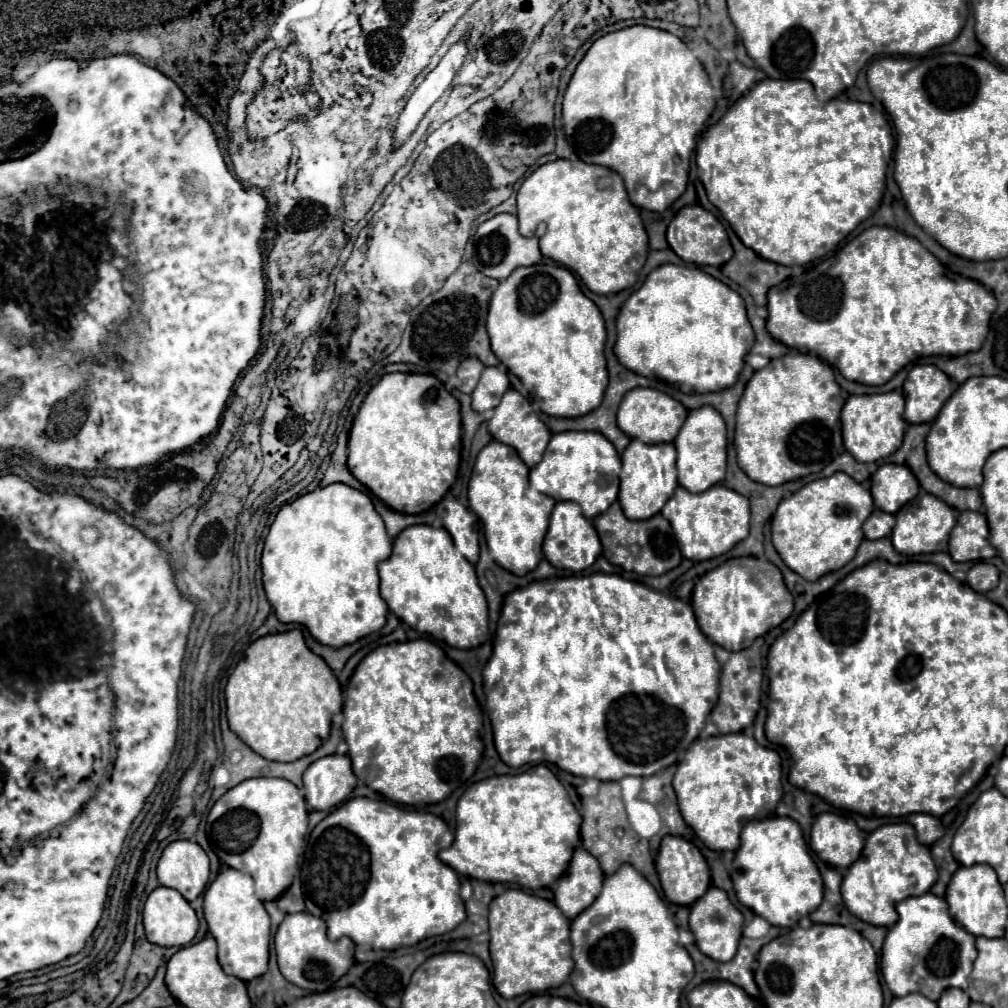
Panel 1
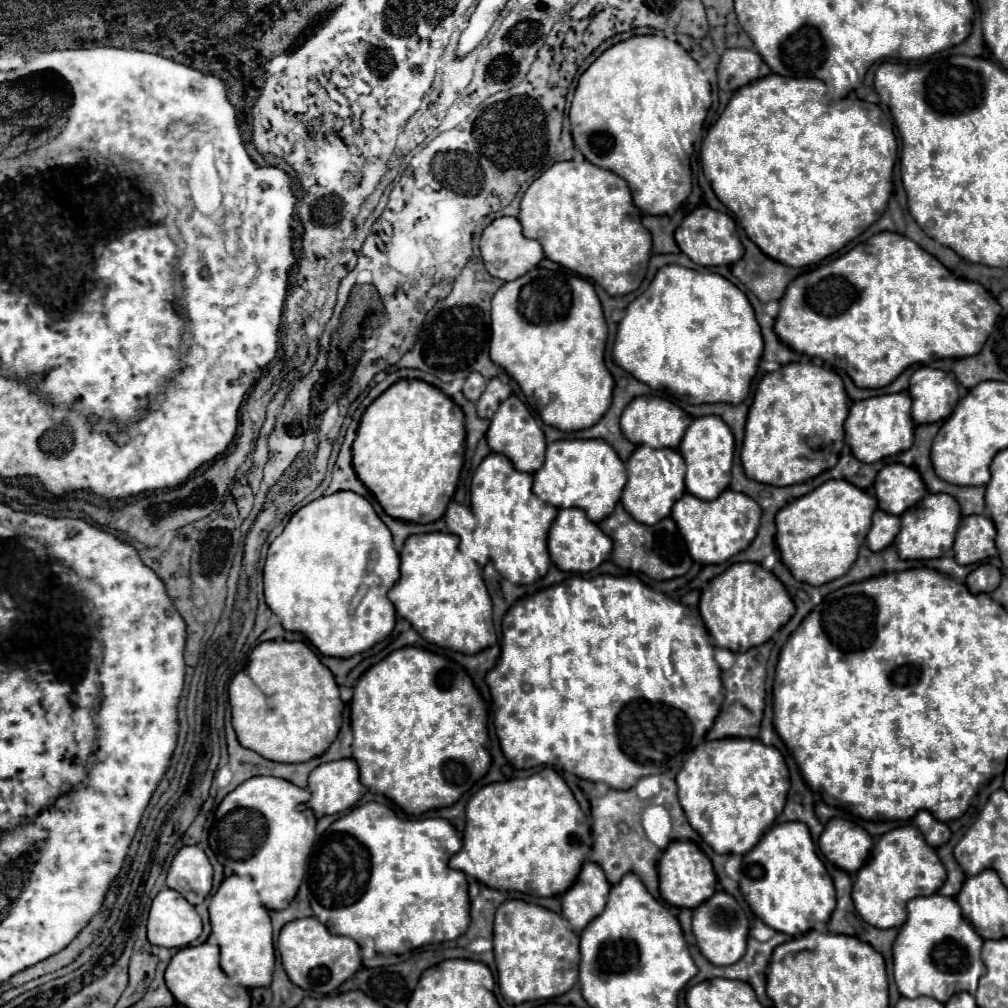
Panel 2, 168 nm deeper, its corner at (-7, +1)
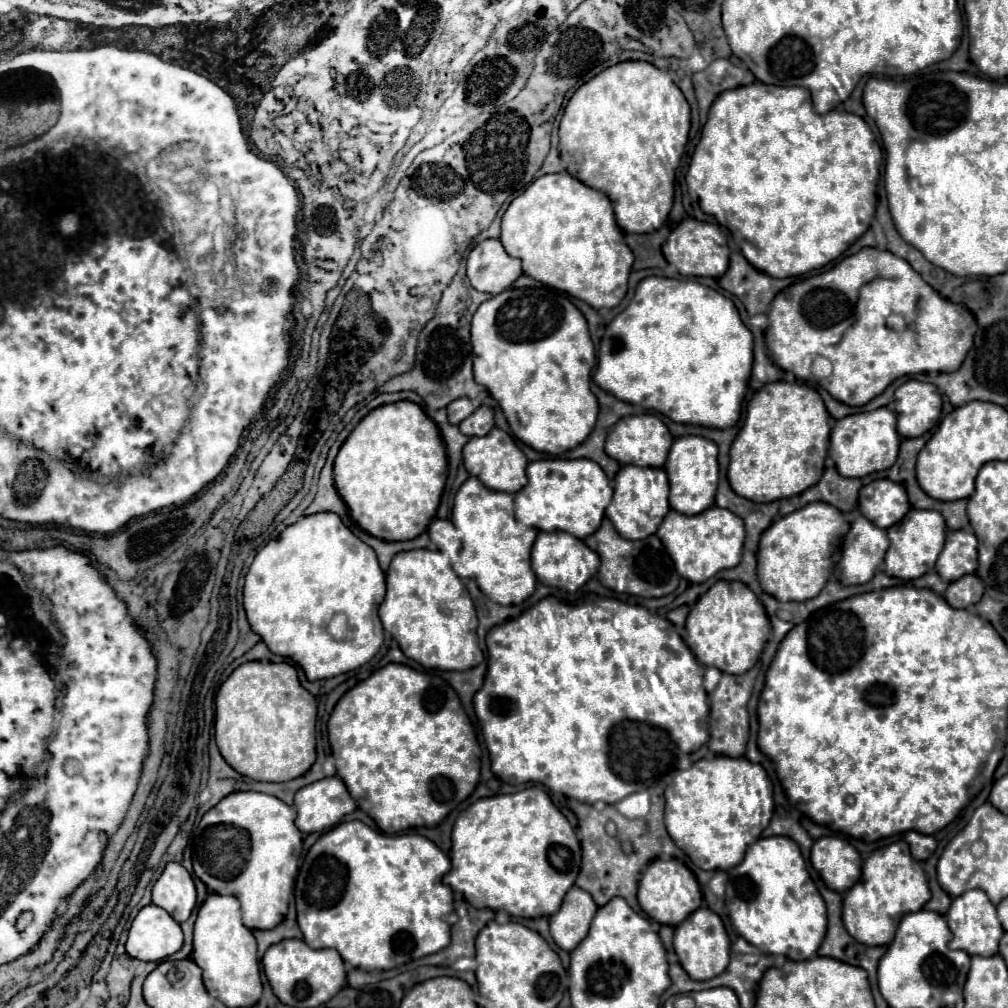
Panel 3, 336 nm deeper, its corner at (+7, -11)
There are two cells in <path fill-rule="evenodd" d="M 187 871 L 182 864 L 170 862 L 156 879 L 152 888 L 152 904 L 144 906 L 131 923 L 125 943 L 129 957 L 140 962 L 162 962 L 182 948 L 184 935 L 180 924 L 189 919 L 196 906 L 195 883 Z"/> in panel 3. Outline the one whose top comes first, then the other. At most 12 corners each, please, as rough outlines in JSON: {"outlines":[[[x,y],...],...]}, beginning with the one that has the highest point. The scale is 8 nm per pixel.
{"outlines":[[[170,862],[152,888],[152,904],[180,924],[196,906],[195,883]],[[146,905],[125,950],[140,962],[168,960],[184,943],[180,923]]]}

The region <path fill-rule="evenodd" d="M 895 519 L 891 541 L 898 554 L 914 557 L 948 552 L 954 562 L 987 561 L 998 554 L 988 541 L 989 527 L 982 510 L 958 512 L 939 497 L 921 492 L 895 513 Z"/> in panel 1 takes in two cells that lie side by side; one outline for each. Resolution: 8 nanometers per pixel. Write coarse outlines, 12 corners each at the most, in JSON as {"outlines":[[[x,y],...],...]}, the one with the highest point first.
{"outlines":[[[919,493],[895,513],[898,554],[947,552],[958,511]],[[983,511],[958,512],[947,552],[954,562],[998,554]]]}

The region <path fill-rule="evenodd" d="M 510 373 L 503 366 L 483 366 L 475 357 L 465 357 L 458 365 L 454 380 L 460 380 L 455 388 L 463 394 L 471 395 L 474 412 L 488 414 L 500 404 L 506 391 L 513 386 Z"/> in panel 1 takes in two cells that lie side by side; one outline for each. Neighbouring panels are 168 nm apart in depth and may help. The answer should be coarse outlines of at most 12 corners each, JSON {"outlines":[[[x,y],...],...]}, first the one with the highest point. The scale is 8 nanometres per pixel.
{"outlines":[[[475,357],[458,365],[455,388],[471,395],[484,367]],[[503,366],[484,367],[471,393],[474,412],[488,414],[513,386]]]}

